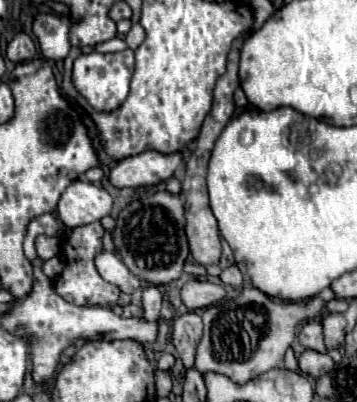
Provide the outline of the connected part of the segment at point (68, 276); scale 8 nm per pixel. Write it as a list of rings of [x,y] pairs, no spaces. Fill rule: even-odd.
[[[92,222],[80,228],[74,228],[70,232],[68,238],[62,240],[60,250],[64,250],[62,260],[64,260],[64,270],[62,274],[56,278],[54,282],[54,290],[68,302],[78,304],[78,306],[90,306],[90,304],[116,304],[118,296],[120,296],[120,288],[116,288],[114,284],[108,284],[106,280],[102,280],[102,276],[98,274],[96,266],[94,266],[94,258],[96,254],[100,254],[102,248],[102,236],[104,236],[104,228],[100,222]]]

